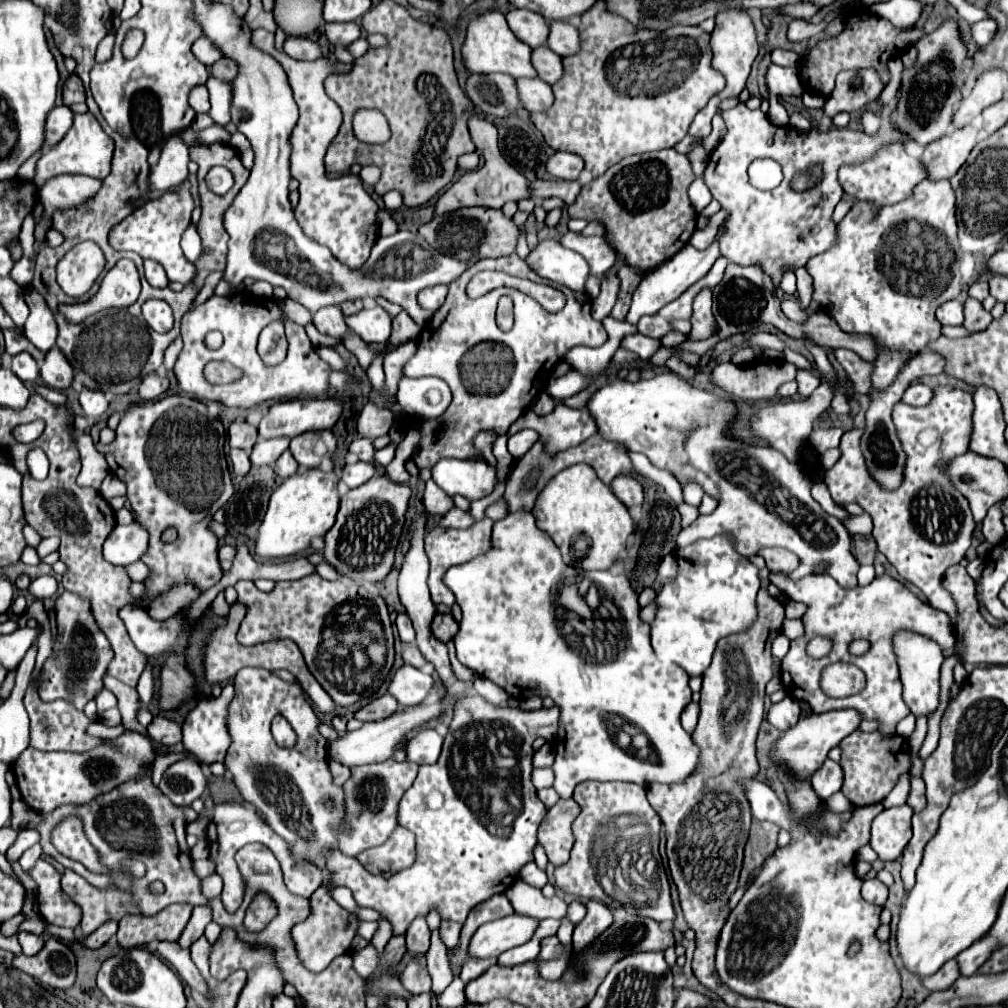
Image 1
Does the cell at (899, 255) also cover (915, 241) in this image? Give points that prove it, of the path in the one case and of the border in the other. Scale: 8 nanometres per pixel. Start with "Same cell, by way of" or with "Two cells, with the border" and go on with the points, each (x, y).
Same cell, by way of (903, 243)

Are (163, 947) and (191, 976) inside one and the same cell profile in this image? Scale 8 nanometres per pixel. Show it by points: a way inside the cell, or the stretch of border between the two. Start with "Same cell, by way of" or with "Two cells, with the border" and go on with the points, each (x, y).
Same cell, by way of (179, 962)

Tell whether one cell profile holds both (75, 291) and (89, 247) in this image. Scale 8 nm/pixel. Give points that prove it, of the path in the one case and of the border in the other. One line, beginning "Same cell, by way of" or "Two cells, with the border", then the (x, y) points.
Same cell, by way of (83, 279)

